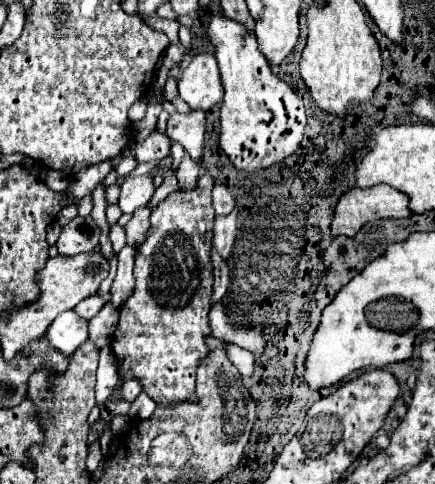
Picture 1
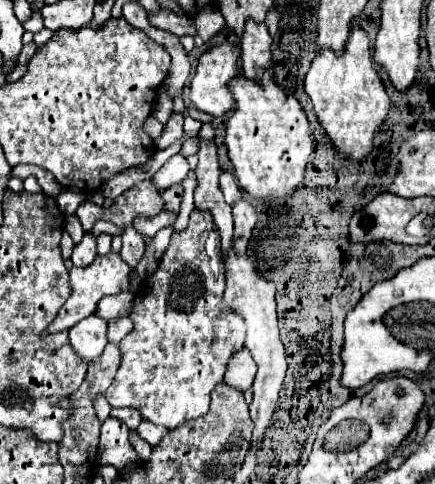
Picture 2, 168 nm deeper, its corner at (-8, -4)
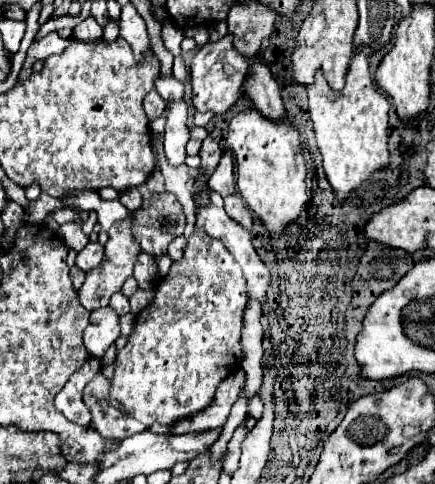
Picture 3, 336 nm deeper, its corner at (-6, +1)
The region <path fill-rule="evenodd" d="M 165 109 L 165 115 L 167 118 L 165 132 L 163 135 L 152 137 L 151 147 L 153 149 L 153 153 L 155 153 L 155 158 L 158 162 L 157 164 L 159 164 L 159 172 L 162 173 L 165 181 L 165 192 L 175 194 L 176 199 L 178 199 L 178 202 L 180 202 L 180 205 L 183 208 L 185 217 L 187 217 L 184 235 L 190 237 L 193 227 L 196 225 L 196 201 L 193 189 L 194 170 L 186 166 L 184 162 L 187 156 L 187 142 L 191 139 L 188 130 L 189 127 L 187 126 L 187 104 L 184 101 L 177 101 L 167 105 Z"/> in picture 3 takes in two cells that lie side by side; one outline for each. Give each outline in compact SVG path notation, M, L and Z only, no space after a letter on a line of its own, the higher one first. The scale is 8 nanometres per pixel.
M184 101L170 103L165 108L166 129L163 134L163 155L167 164L177 167L185 164L186 146L190 140L187 126L187 104Z
M163 135L152 137L151 147L155 153L157 164L159 164L159 172L162 173L165 181L165 192L175 194L183 208L185 217L187 217L184 235L190 237L193 227L196 225L196 201L193 189L194 170L186 164L177 167L171 167L170 164L167 164L166 157L163 155Z

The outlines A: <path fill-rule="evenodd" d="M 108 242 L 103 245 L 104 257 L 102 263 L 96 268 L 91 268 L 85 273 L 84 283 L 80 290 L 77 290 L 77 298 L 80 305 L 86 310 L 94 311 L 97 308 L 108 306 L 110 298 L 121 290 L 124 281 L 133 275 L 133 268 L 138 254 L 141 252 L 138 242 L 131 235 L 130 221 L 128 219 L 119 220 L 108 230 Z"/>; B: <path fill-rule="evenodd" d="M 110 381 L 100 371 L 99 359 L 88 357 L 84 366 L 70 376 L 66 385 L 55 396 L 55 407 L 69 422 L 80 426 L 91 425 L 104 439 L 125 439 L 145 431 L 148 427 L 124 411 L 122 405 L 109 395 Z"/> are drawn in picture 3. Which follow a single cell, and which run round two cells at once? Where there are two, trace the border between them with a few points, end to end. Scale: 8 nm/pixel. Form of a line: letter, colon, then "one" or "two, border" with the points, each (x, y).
A: one
B: two, border (99, 369), (85, 384), (82, 391), (82, 401), (90, 414), (91, 424)

